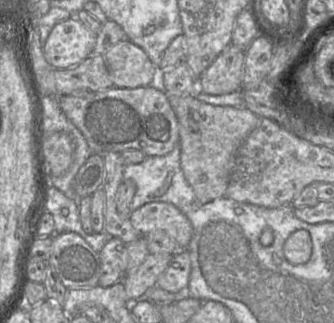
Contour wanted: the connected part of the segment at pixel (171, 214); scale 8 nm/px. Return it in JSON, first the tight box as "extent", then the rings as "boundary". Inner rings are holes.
{"extent":[129,202,192,249],"boundary":[[[151,202],[133,210],[129,215],[132,226],[142,235],[161,230],[169,235],[179,249],[186,249],[192,237],[189,219],[174,205]]]}

